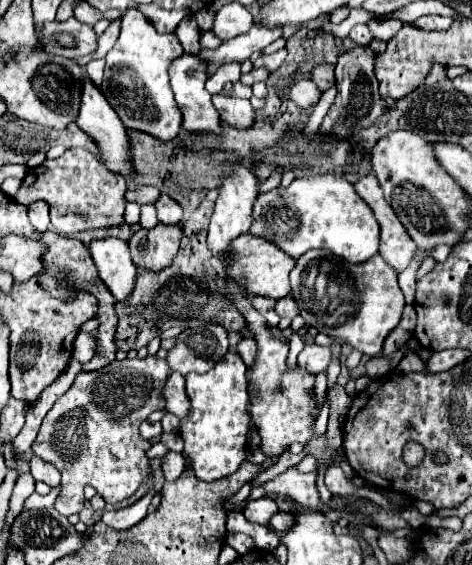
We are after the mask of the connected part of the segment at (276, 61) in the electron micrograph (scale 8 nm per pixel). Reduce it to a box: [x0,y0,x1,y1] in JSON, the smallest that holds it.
[254,49,286,73]

